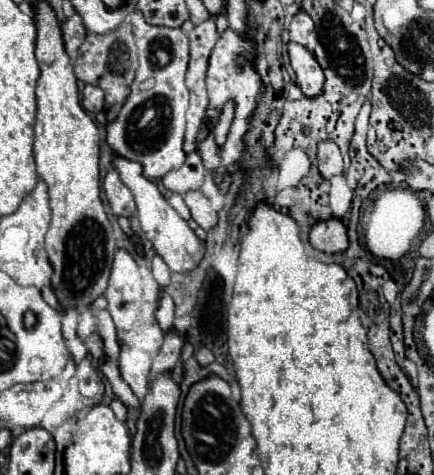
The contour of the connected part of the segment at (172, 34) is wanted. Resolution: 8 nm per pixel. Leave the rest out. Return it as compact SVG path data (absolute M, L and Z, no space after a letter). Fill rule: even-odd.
M138 10L130 16L130 22L134 28L136 46L140 50L140 68L118 118L106 126L106 140L114 154L140 162L144 166L144 176L156 180L170 170L178 170L186 160L182 142L186 128L184 114L188 108L188 88L184 84L184 74L188 68L188 36L182 32L182 28L146 24L142 12ZM158 48L166 48L170 54L170 62L162 68L156 66L154 52Z

